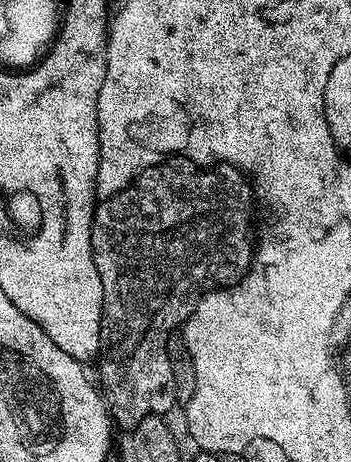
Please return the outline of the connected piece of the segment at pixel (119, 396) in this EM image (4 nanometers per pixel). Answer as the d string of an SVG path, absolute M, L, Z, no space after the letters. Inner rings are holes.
M167 157L162 161L155 164L153 167L147 167L140 175L128 185L124 191L119 191L113 197L102 200L95 208L95 216L93 217L93 225L91 226L91 248L93 249L93 261L97 265L97 273L101 277L101 289L103 290L103 316L101 317L101 341L103 346L101 348L101 354L97 360L97 366L99 366L99 377L103 381L101 382L101 391L105 396L108 408L113 416L114 422L119 423L126 429L132 429L137 426L142 418L149 415L166 416L167 411L171 411L174 407L177 407L177 400L175 398L175 386L173 385L173 369L169 365L169 344L167 342L171 339L171 334L178 332L186 323L187 319L193 313L193 309L203 299L203 296L207 294L212 288L229 287L233 283L239 282L244 275L251 269L253 262L253 239L251 243L251 214L255 211L255 203L257 204L256 196L253 194L253 183L250 178L244 172L240 171L237 167L232 167L230 163L220 163L215 166L200 165L193 160L186 157Z

